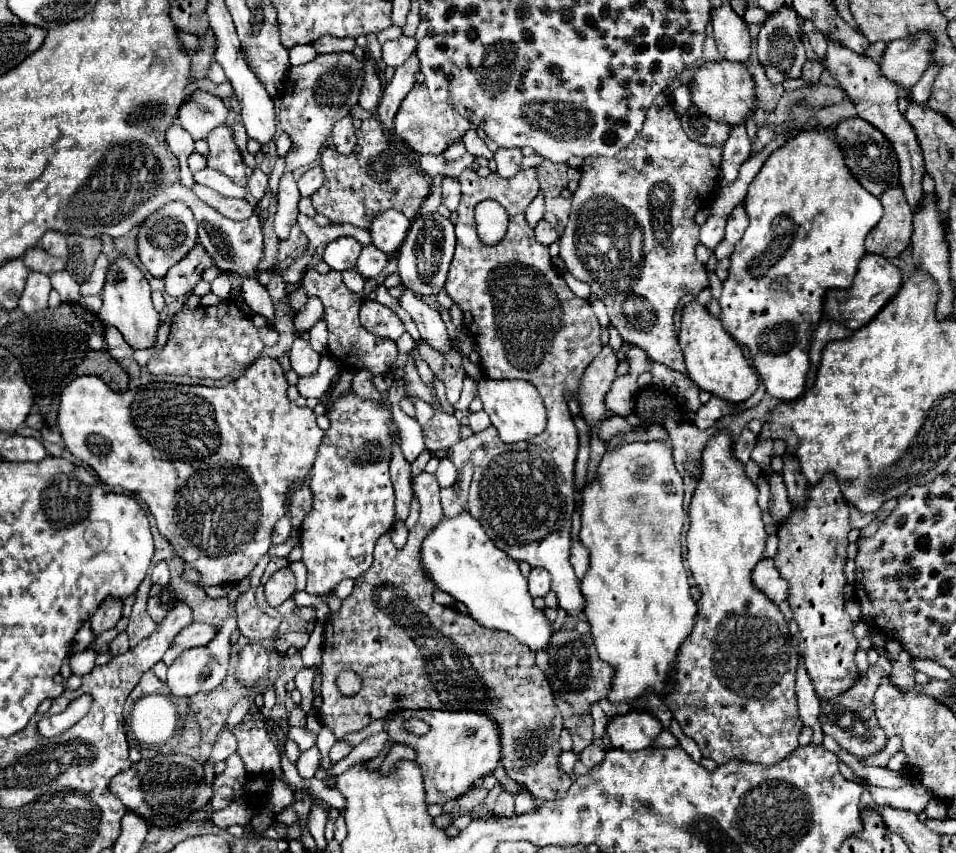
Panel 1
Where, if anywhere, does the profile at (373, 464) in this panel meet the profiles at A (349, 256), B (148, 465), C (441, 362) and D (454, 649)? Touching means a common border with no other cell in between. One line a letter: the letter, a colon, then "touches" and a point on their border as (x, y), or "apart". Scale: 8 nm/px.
A: apart
B: touches (316, 455)
C: apart
D: touches (372, 555)

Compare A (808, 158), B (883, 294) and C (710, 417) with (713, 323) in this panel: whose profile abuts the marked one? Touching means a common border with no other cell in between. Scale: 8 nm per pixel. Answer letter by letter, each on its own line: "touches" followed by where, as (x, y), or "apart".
A: touches (728, 331)
B: apart
C: touches (723, 398)

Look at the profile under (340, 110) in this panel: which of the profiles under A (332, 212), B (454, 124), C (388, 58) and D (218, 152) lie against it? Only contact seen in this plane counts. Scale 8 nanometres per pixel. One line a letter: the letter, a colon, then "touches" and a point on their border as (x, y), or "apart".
A: touches (320, 152)
B: apart
C: apart
D: apart

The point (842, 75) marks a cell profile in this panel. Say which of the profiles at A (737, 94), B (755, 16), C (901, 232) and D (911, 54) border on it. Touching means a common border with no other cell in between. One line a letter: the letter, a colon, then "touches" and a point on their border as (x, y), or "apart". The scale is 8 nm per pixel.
A: apart
B: apart
C: touches (905, 197)
D: touches (887, 77)

